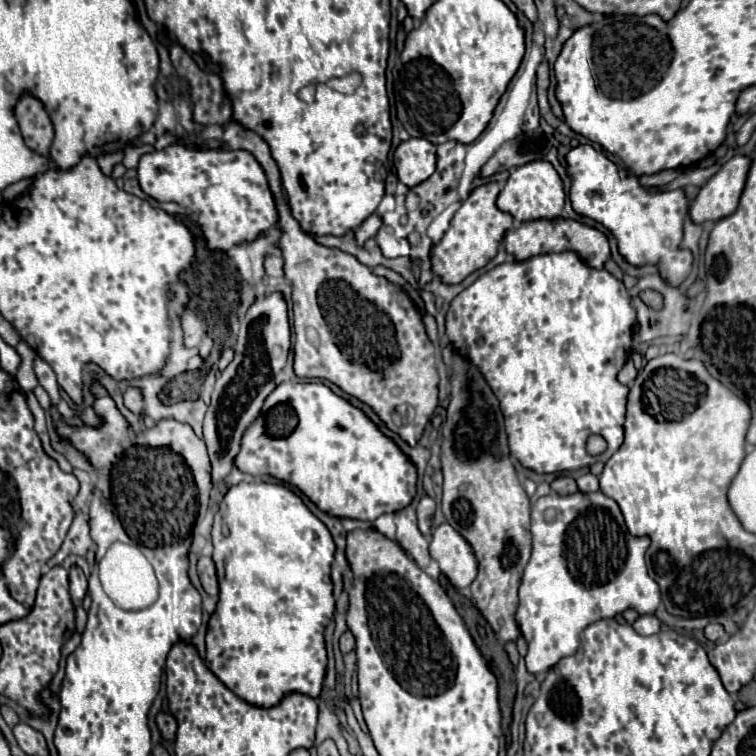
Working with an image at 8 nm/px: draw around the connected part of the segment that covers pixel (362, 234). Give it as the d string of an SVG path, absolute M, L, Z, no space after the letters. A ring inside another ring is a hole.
M372 214L370 218L366 218L366 220L364 220L364 224L356 230L356 240L358 240L358 246L362 246L368 238L376 236L376 232L378 232L380 224L382 224L382 218L380 218L378 214Z

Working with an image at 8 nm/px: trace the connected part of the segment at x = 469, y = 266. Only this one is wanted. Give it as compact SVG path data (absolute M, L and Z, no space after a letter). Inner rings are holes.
M486 182L470 192L470 196L462 202L460 210L454 214L448 232L438 242L438 246L432 248L430 260L432 260L432 272L438 274L446 284L458 284L472 272L484 268L498 252L498 246L502 244L504 232L512 228L514 218L496 206L496 196L500 188L496 182Z

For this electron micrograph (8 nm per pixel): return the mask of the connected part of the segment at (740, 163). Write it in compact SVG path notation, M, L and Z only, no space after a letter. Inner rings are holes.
M734 156L728 160L698 192L692 208L688 212L694 224L702 224L706 220L720 220L730 216L740 200L740 194L746 184L746 174L750 168L750 158Z

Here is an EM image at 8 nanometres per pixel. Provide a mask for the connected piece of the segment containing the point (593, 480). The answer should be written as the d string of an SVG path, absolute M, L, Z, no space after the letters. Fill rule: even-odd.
M584 474L584 476L580 476L578 480L578 488L580 488L580 492L596 492L600 486L598 486L598 476L594 476L594 474Z

